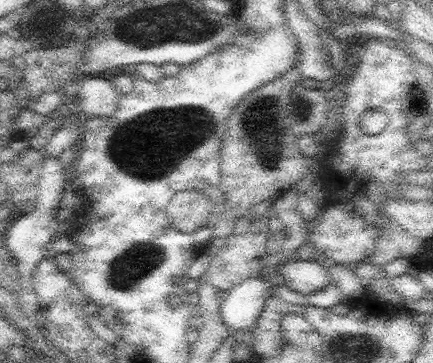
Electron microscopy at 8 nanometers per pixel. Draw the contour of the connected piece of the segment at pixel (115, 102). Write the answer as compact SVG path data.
M90 76L78 92L82 111L91 118L109 120L119 110L119 94L111 79Z

